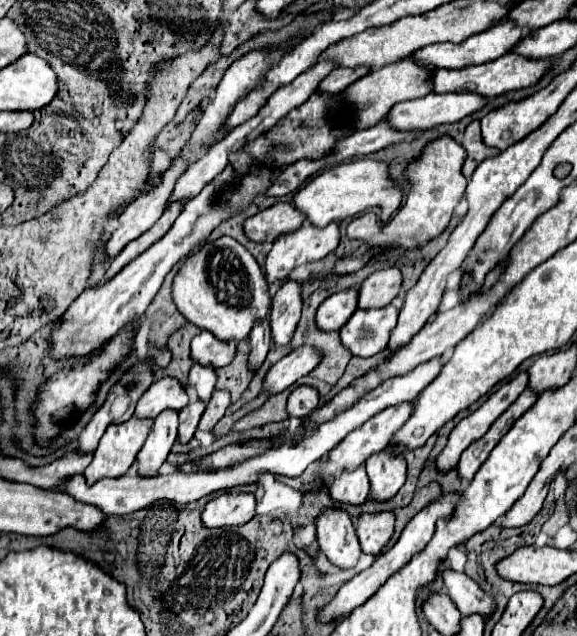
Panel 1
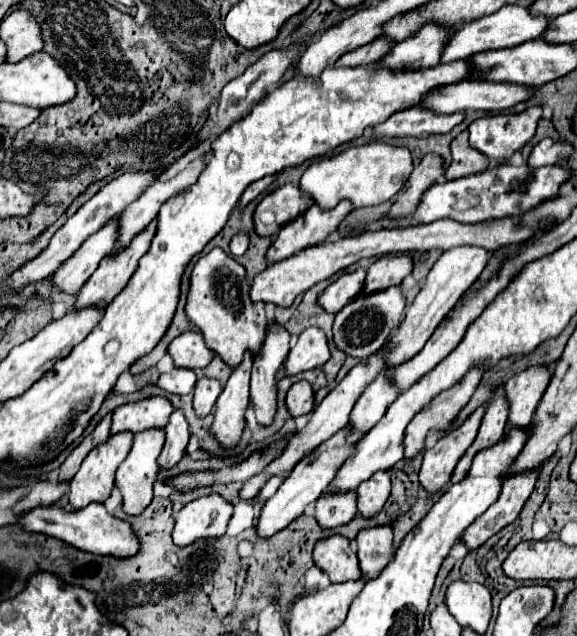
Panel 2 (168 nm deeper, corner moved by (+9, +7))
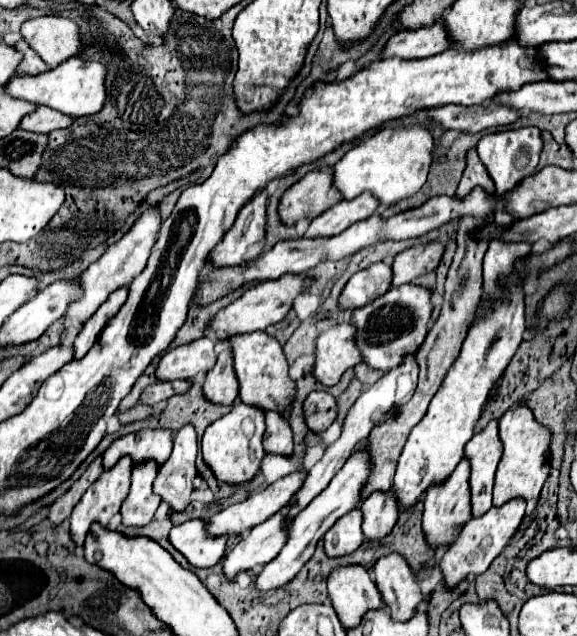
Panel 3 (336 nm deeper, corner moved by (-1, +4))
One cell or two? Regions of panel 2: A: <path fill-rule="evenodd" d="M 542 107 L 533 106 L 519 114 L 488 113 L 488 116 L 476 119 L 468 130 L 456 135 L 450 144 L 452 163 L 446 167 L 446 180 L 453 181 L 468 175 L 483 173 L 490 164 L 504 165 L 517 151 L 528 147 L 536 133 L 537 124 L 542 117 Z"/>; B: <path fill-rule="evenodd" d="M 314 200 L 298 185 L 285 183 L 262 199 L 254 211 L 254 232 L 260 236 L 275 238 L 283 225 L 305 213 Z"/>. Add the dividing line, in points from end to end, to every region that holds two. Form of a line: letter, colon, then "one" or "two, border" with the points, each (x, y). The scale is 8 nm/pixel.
A: two, border (468, 130), (468, 143), (482, 152), (489, 159), (490, 163)
B: one

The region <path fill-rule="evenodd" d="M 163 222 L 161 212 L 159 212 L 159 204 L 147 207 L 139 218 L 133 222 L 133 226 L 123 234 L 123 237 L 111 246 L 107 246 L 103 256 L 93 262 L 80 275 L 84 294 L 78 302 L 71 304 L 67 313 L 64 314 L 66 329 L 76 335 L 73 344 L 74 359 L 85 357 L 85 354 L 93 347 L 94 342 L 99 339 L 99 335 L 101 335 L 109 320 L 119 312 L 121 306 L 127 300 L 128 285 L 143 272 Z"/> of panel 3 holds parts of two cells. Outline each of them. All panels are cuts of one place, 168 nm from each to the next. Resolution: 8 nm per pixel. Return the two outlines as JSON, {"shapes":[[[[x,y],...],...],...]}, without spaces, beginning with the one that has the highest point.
{"shapes":[[[[159,204],[147,207],[139,218],[133,222],[133,226],[123,234],[123,237],[111,246],[107,246],[103,256],[83,271],[80,275],[80,281],[84,288],[84,294],[78,302],[71,304],[67,313],[64,314],[67,330],[74,334],[79,333],[85,320],[93,315],[96,307],[101,306],[101,303],[105,302],[111,292],[117,290],[117,288],[128,286],[136,276],[143,272],[163,222],[161,212],[159,212]]],[[[123,286],[111,292],[105,302],[96,307],[93,315],[85,320],[79,333],[75,334],[74,359],[84,358],[85,354],[93,347],[94,342],[99,339],[99,335],[101,335],[109,320],[119,312],[121,306],[127,300],[128,291],[128,286]]]]}

